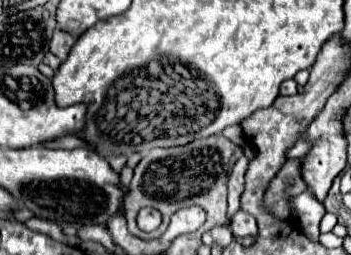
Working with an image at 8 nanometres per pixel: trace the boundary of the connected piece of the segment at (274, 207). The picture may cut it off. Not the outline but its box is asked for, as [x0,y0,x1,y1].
[263,160,307,218]

